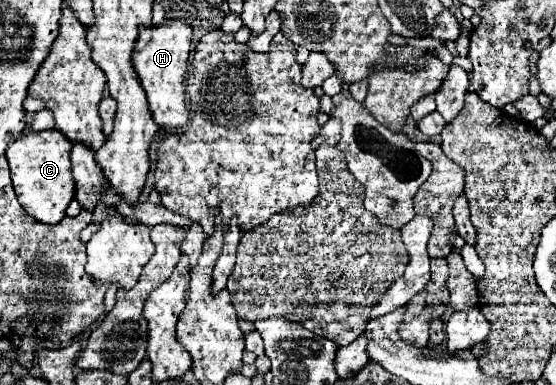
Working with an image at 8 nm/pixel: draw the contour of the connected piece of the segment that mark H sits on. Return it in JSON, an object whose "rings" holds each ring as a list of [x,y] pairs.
{"rings":[[[165,19],[159,27],[141,27],[135,47],[133,47],[133,69],[139,83],[147,93],[147,103],[153,121],[165,129],[173,131],[185,127],[189,121],[189,111],[185,107],[185,77],[187,77],[187,59],[191,49],[191,27],[181,19]]]}

